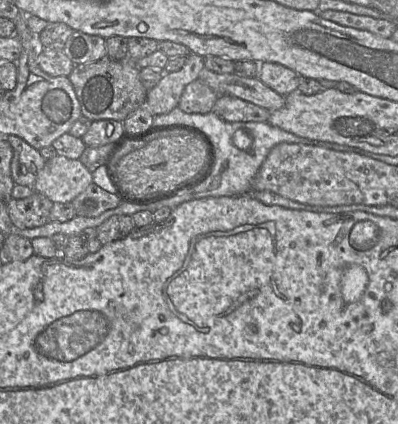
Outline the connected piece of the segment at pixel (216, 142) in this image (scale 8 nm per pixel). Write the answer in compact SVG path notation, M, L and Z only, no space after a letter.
M176 107L166 114L154 115L153 124L185 123L205 132L215 150L215 165L210 177L201 185L171 199L158 202L171 210L182 203L207 197L240 196L251 191L252 182L271 149L280 143L303 144L325 148L325 142L300 139L290 132L265 122L227 122L212 111L206 114L185 113Z

